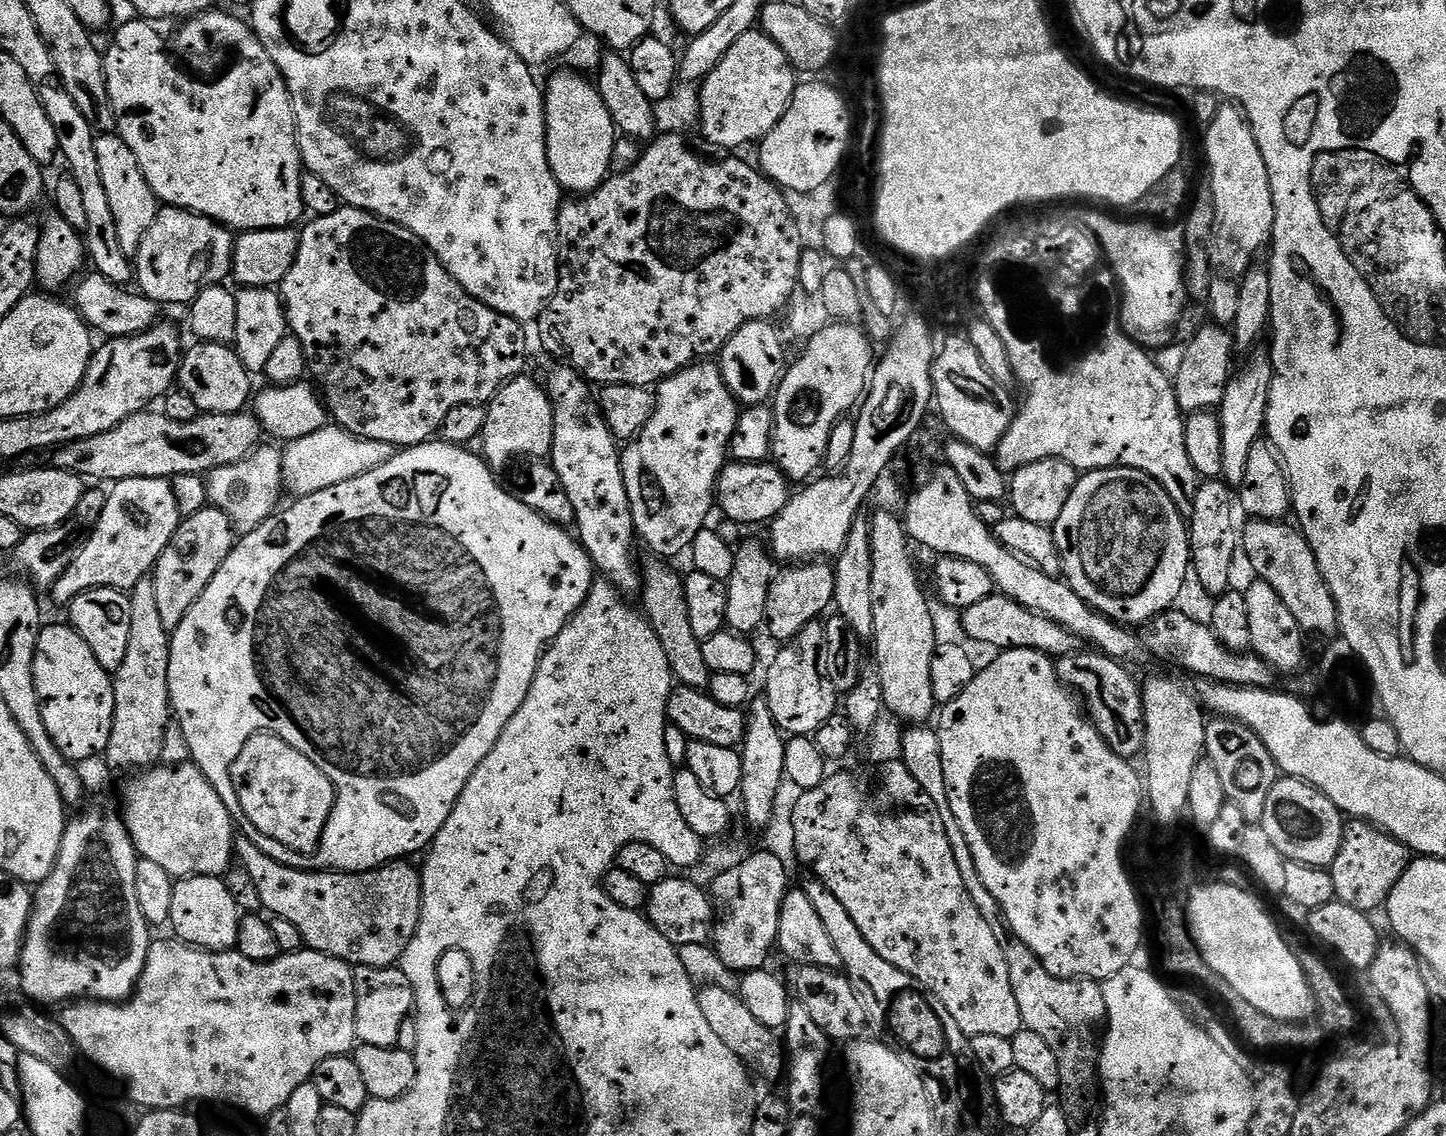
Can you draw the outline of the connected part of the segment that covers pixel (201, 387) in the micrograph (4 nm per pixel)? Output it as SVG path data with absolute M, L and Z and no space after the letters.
M196 342L193 348L183 353L178 373L178 388L198 406L201 414L213 416L226 414L233 416L236 412L244 412L253 399L253 377L246 366L239 361L235 347L214 342Z

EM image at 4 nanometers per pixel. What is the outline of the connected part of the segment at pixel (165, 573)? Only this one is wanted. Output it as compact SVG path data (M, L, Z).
M207 506L181 519L174 538L170 538L170 546L162 550L155 568L150 573L162 626L166 626L169 634L179 626L182 618L186 618L190 606L198 602L202 590L210 586L210 578L214 578L222 562L230 558L237 539L238 533L230 518L226 518L226 514L222 514L222 510L217 508Z

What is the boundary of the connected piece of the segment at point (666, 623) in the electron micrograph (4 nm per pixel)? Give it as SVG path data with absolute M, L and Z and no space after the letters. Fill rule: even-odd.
M648 558L645 564L639 565L640 583L642 585L638 596L644 599L643 615L652 625L654 634L658 634L658 642L662 642L662 650L666 650L666 662L670 662L672 679L677 685L686 688L707 689L712 681L713 672L706 666L706 658L702 658L702 642L694 638L694 629L690 627L690 610L686 610L686 590L684 589L684 576L671 568L669 561L664 558Z

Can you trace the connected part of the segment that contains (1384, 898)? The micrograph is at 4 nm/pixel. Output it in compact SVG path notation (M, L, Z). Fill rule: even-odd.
M1352 822L1345 827L1344 841L1338 850L1338 858L1334 858L1331 866L1334 878L1334 894L1336 899L1341 900L1346 906L1354 906L1359 912L1375 913L1375 908L1383 909L1388 903L1388 896L1394 890L1398 878L1408 869L1410 863L1410 850L1405 844L1399 844L1397 840L1377 828L1375 824L1367 822Z

